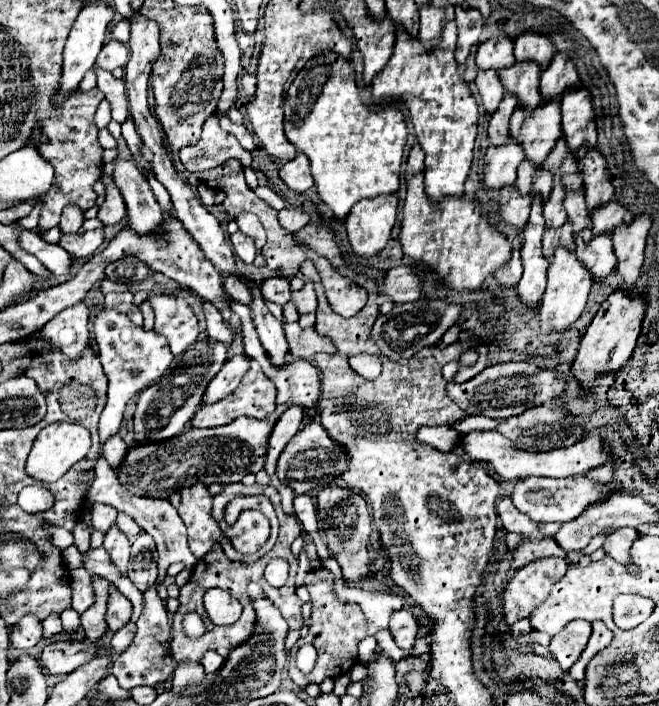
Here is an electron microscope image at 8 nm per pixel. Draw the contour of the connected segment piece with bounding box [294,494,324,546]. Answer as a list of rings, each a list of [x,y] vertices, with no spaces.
[[[300,494],[294,498],[294,504],[296,504],[296,516],[298,516],[298,522],[304,526],[306,532],[312,534],[314,542],[316,544],[324,544],[324,540],[320,540],[320,536],[316,534],[318,532],[318,520],[316,520],[316,506],[314,506],[314,500],[310,494]]]

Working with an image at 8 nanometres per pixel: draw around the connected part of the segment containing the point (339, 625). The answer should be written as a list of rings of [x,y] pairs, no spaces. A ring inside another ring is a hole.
[[[325,567],[312,569],[305,578],[306,588],[312,603],[311,619],[313,622],[311,630],[306,636],[306,642],[312,642],[316,646],[318,660],[316,660],[314,670],[308,674],[302,674],[298,668],[292,668],[292,680],[300,688],[304,688],[308,684],[320,684],[324,678],[346,674],[356,664],[358,644],[366,636],[364,612],[360,610],[358,604],[340,604],[334,598],[333,579],[333,575]]]

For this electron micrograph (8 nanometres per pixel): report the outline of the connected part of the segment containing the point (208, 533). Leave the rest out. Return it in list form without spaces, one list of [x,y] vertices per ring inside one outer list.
[[[190,486],[182,490],[178,514],[188,528],[188,542],[192,554],[200,560],[206,552],[224,538],[216,520],[210,516],[212,496],[206,486]]]

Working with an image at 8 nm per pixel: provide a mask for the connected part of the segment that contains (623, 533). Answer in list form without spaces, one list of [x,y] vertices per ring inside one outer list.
[[[622,528],[622,530],[616,530],[612,532],[612,536],[606,538],[604,542],[604,552],[608,556],[612,556],[615,561],[621,564],[630,564],[629,552],[632,542],[638,538],[638,532],[632,530],[632,528]]]

